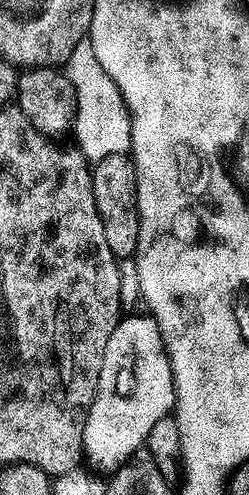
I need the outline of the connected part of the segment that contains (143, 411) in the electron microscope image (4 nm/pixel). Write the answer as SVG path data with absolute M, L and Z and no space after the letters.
M147 313L121 317L120 323L106 343L106 352L102 356L102 376L98 376L98 392L94 404L88 413L87 428L84 433L84 458L87 465L99 471L115 472L134 452L138 452L147 443L150 430L158 420L169 417L176 405L176 385L170 368L168 353L162 340L162 332L156 319Z

